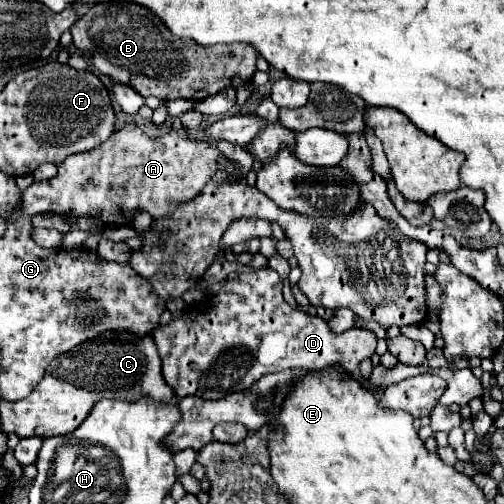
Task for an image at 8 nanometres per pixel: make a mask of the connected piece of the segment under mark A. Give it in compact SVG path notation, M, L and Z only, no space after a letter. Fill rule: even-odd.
M129 123L121 129L117 129L103 145L75 153L67 157L59 165L59 173L53 179L47 181L33 181L27 191L23 191L25 197L21 197L19 213L11 213L11 217L27 217L39 215L39 213L55 213L63 215L67 219L81 219L81 217L95 217L103 225L129 225L135 221L137 211L147 211L153 219L163 219L173 213L175 207L195 199L207 183L213 181L213 175L219 171L219 159L225 157L211 141L199 141L191 137L177 135L177 131L169 131L159 137L145 135L135 123Z

